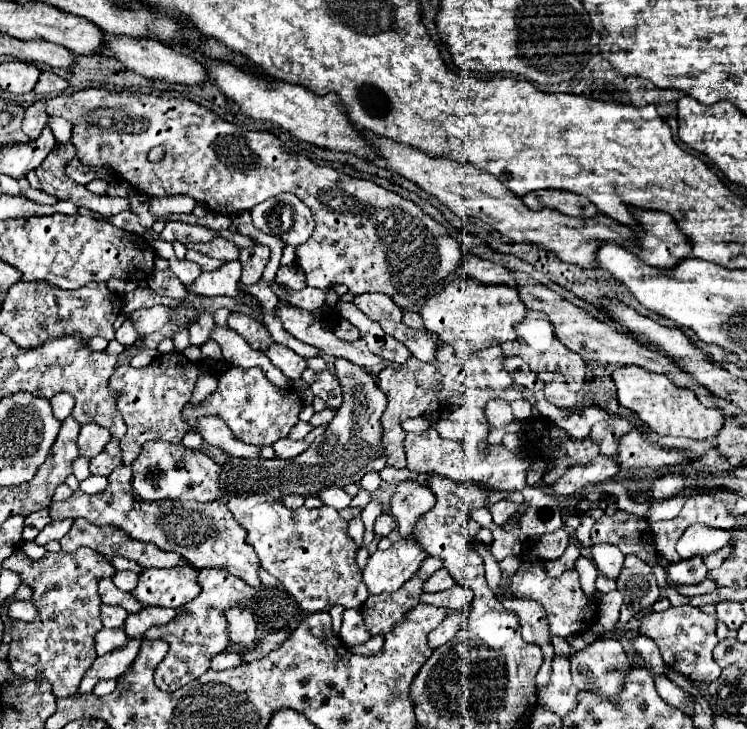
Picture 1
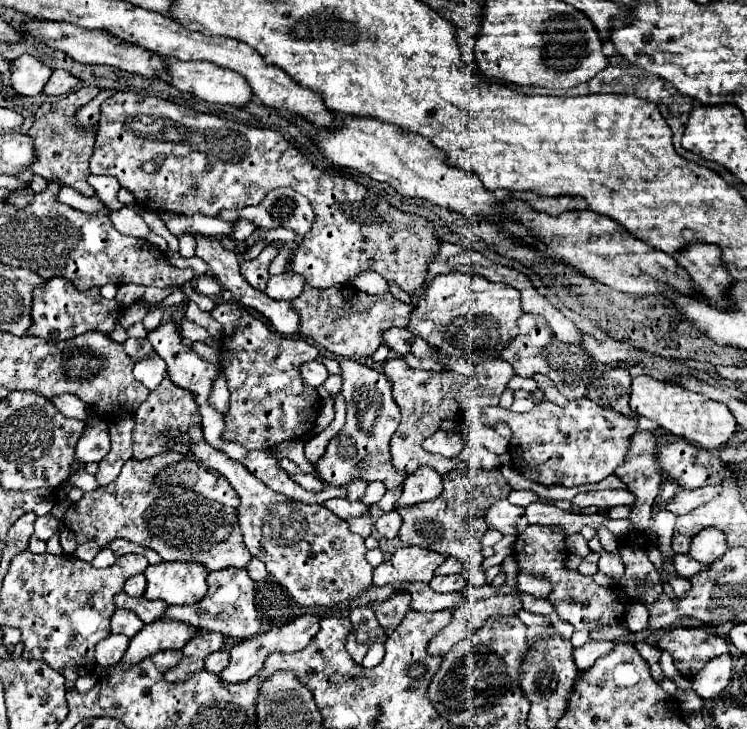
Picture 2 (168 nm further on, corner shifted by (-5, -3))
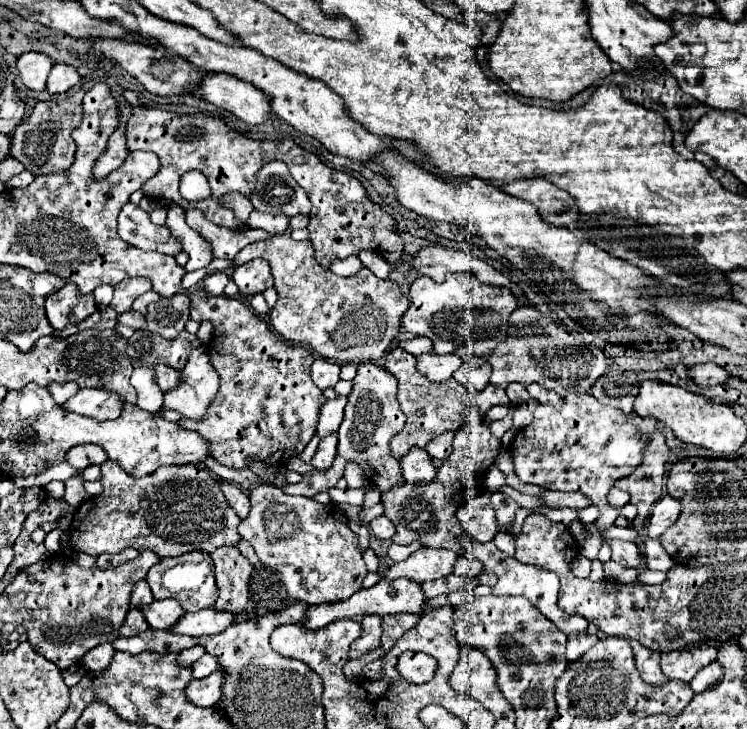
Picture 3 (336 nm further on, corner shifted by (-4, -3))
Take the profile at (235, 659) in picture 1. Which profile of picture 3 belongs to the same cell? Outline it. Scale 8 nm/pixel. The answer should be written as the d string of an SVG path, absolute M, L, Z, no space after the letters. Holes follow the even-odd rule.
M204 653L204 655L192 665L192 675L194 675L194 679L204 679L204 677L208 677L210 673L214 673L216 669L218 669L218 663L214 661L214 657Z

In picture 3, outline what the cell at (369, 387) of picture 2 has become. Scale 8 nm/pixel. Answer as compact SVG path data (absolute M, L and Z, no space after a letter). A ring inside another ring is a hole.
M374 363L358 365L354 389L348 395L344 421L338 431L338 455L346 461L356 461L380 491L388 491L404 481L398 459L390 451L390 439L400 433L406 423L406 415L400 411L396 391L398 379L386 369L380 369Z

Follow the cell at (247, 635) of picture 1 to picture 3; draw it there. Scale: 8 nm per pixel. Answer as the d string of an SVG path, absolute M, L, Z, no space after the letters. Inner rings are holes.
M218 547L212 553L216 583L218 583L218 601L214 609L218 611L242 611L248 603L248 585L252 565L236 547Z

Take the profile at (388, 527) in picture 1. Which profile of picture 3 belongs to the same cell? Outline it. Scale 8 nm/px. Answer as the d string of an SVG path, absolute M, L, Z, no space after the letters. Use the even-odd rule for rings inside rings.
M384 515L382 517L376 517L372 523L370 523L370 531L374 537L378 539L390 539L394 535L394 525L390 523L390 519L386 519Z

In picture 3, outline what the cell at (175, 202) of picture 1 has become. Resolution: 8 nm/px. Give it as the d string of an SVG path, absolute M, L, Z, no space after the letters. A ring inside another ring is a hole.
M228 193L228 195L224 195L220 203L228 207L228 209L232 209L234 211L234 215L242 221L242 223L246 223L246 219L248 219L248 215L252 213L252 203L250 203L250 199L248 197L244 197L244 195L240 195L240 193Z

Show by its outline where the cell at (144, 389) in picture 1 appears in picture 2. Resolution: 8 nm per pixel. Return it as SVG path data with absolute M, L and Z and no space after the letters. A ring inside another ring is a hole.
M165 377L155 391L141 403L135 413L135 429L133 429L133 459L143 461L153 455L161 455L165 451L181 451L185 453L191 443L189 427L201 427L199 405L195 401L195 393L177 387L169 377Z

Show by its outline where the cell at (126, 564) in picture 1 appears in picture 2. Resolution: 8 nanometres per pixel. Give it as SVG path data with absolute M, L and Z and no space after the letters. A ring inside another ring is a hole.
M109 548L101 549L94 557L91 564L97 568L110 567L115 563L117 557Z

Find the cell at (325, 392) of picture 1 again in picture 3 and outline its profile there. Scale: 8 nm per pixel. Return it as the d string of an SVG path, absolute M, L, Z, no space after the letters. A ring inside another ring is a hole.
M328 435L324 439L320 439L320 445L318 445L318 451L312 459L312 467L314 469L330 469L332 463L334 463L334 457L336 457L336 435Z

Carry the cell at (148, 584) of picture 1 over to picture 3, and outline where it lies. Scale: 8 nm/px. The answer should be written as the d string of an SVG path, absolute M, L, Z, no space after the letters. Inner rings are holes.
M192 551L178 557L166 557L148 571L146 581L154 593L154 599L168 599L168 597L178 599L184 611L200 611L200 609L212 607L218 599L212 559L210 559L210 553L206 551Z

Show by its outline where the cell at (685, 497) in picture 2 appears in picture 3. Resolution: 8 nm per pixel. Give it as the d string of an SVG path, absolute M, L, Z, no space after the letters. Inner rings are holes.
M662 497L654 507L652 507L652 513L650 513L650 519L648 519L648 525L646 525L646 533L650 539L656 539L660 537L680 515L680 503L678 499L674 497Z

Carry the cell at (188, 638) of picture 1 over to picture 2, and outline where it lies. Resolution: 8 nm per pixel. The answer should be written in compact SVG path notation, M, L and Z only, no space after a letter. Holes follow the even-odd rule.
M199 631L195 637L191 637L185 643L185 647L181 649L183 651L181 661L165 673L165 681L175 685L191 679L191 675L195 673L201 673L205 669L205 659L211 653L221 651L223 643L225 643L223 635L211 633L211 631Z

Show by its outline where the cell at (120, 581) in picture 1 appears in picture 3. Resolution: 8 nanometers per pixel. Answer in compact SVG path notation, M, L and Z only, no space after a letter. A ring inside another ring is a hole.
M138 581L134 585L134 591L132 591L132 607L140 609L144 605L150 605L152 601L154 601L154 597L152 597L152 591L150 591L148 583L146 581Z

